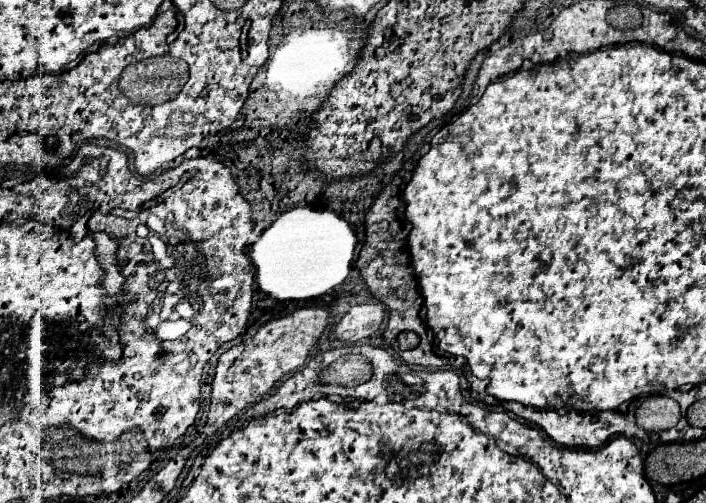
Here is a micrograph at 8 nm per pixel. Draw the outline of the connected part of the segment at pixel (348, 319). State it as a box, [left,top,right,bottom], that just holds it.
[336,302,388,344]

